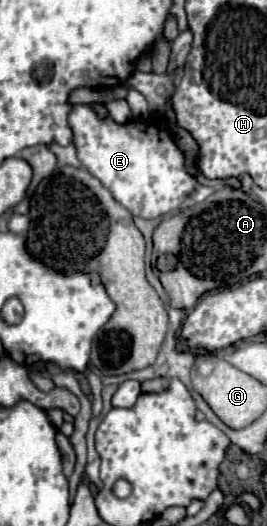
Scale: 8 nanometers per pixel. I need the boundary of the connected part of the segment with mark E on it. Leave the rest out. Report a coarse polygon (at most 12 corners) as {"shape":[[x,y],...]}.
{"shape":[[72,106],[80,164],[132,216],[198,186],[168,120],[118,124]]}

